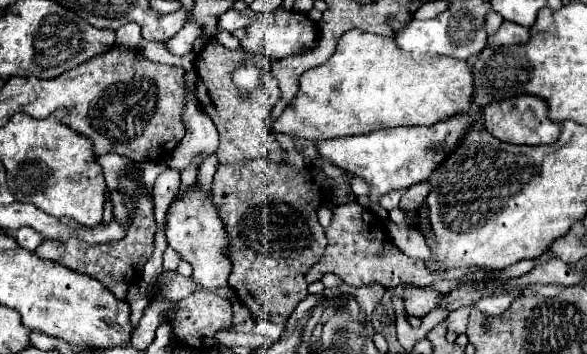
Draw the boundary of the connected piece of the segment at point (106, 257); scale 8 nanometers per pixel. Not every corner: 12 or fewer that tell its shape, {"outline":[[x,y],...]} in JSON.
{"outline":[[112,195],[114,219],[126,235],[88,247],[44,241],[40,259],[98,279],[116,299],[142,277],[154,251],[152,195],[128,209]]}

